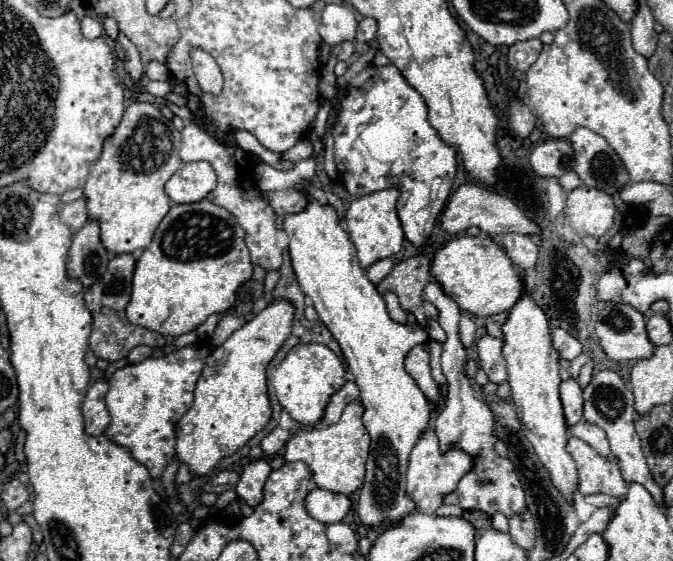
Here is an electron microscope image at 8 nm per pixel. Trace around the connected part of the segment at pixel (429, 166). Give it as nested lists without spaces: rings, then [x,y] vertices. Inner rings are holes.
[[[367,66],[355,74],[345,96],[337,100],[331,132],[335,138],[337,170],[345,178],[347,192],[359,198],[361,194],[385,188],[401,190],[397,214],[405,238],[421,246],[451,194],[451,186],[431,190],[433,180],[443,176],[453,178],[457,170],[457,150],[447,146],[429,124],[427,106],[421,94],[409,86],[397,66]]]

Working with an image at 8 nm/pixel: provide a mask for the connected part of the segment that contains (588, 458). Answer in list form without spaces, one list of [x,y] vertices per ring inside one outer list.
[[[571,436],[567,440],[567,452],[571,452],[579,470],[577,490],[581,494],[603,492],[607,496],[625,496],[627,482],[623,480],[619,466],[603,456],[599,456],[589,444]]]

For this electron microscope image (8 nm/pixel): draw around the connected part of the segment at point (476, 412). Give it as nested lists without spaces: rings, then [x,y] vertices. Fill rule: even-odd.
[[[437,282],[427,284],[423,300],[437,306],[439,324],[447,332],[447,342],[443,344],[443,354],[441,354],[441,366],[443,366],[443,374],[447,378],[447,394],[445,394],[445,406],[441,408],[441,412],[435,420],[435,434],[439,438],[441,452],[447,452],[455,446],[455,448],[467,452],[469,456],[473,456],[471,472],[467,472],[463,476],[463,480],[459,482],[455,492],[447,494],[443,498],[443,504],[457,504],[463,510],[479,510],[479,512],[485,512],[487,516],[501,512],[507,518],[511,518],[511,516],[515,516],[527,508],[525,492],[523,492],[523,486],[517,478],[513,462],[509,458],[497,456],[497,452],[493,450],[497,436],[493,432],[495,430],[495,416],[491,412],[491,406],[485,400],[475,396],[475,392],[471,390],[471,384],[465,376],[467,354],[465,354],[465,348],[459,340],[459,328],[457,328],[459,318],[461,318],[461,310],[441,290],[441,286]]]

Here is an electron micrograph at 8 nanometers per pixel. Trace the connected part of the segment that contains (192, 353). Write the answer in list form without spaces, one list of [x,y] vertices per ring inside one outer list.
[[[197,340],[195,344],[183,346],[161,358],[147,358],[139,363],[127,364],[109,378],[107,408],[111,412],[111,422],[105,436],[129,448],[135,454],[135,460],[143,464],[153,478],[161,478],[165,466],[175,458],[175,424],[183,412],[187,412],[187,404],[177,392],[191,392],[193,400],[195,382],[201,376],[203,364],[211,352],[211,342],[205,344]]]

